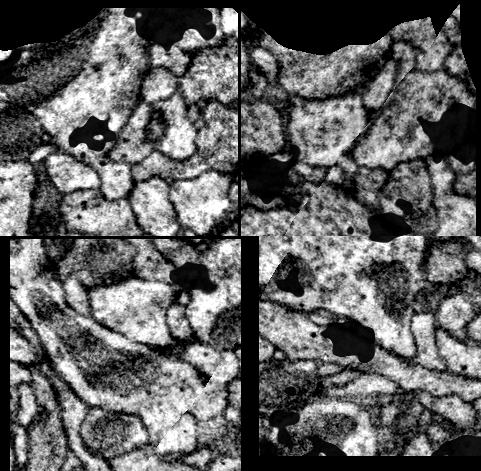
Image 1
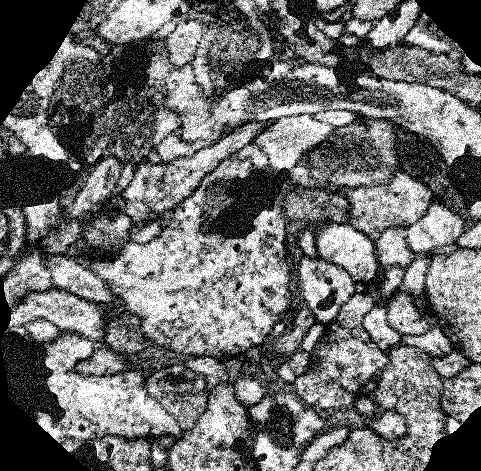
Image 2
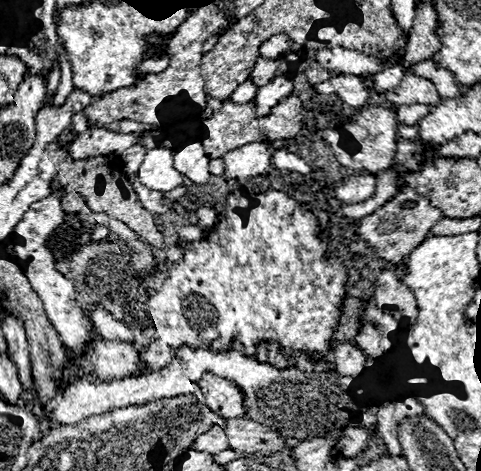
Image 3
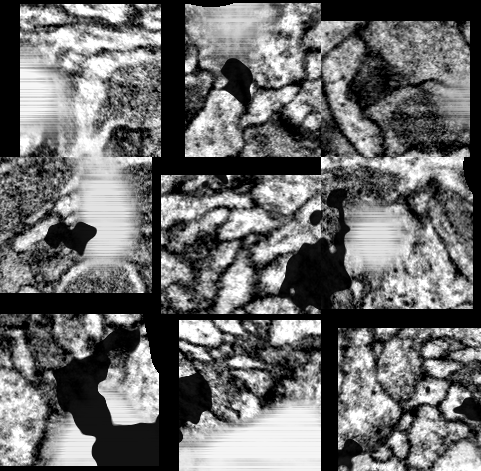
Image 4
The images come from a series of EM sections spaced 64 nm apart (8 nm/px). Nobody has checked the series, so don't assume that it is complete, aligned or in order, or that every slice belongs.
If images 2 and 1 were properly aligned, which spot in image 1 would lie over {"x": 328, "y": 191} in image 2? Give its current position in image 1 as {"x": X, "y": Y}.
{"x": 149, "y": 249}

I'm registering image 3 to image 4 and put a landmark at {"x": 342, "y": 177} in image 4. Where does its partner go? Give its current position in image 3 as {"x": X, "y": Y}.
{"x": 309, "y": 384}

